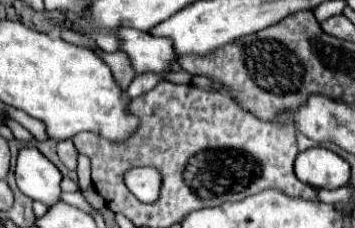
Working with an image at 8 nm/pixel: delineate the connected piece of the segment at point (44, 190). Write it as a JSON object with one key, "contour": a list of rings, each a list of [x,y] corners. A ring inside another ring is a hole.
{"contour":[[[23,147],[17,157],[17,187],[35,201],[53,207],[61,201],[61,179],[59,169],[43,155],[37,147]]]}

